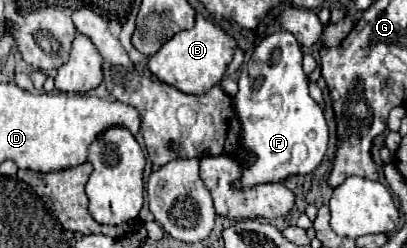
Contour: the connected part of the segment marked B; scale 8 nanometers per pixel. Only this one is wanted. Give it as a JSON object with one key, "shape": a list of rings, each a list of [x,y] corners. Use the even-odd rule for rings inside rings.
{"shape":[[[196,16],[196,24],[190,30],[182,30],[172,36],[154,56],[150,56],[148,70],[164,84],[178,88],[184,94],[206,94],[212,86],[220,84],[226,74],[226,66],[230,64],[236,50],[236,42],[232,36],[222,32],[214,22]]]}

